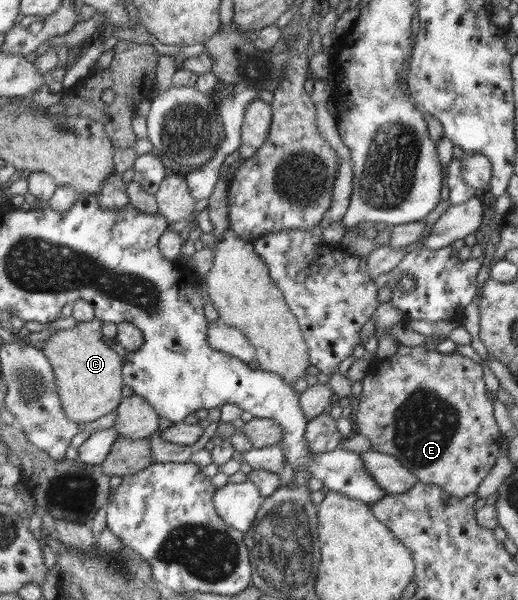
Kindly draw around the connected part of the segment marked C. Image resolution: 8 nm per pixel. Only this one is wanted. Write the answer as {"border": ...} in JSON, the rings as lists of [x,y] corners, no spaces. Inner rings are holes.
{"border":[[[79,321],[69,329],[55,330],[41,348],[51,363],[59,398],[68,419],[88,423],[114,411],[121,402],[122,358],[103,342],[103,321]]]}

